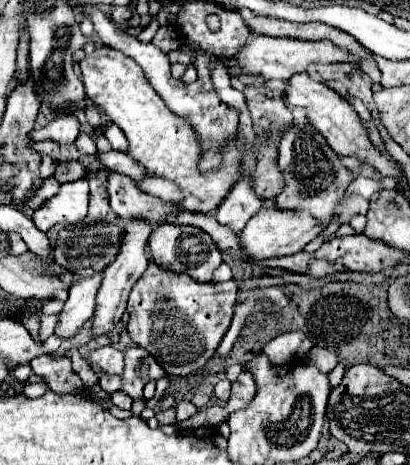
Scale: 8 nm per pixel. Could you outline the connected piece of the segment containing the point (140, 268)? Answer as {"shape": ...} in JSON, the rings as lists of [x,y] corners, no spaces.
{"shape":[[[129,220],[125,224],[125,234],[121,238],[117,258],[115,258],[115,262],[111,262],[105,268],[103,284],[97,292],[97,306],[95,306],[95,316],[93,316],[93,336],[107,334],[121,320],[121,316],[125,312],[125,306],[127,306],[127,296],[131,292],[131,286],[147,270],[149,260],[147,260],[147,254],[145,254],[145,244],[147,244],[149,236],[153,234],[153,230],[157,226],[159,226],[159,222],[149,222],[149,220]]]}

